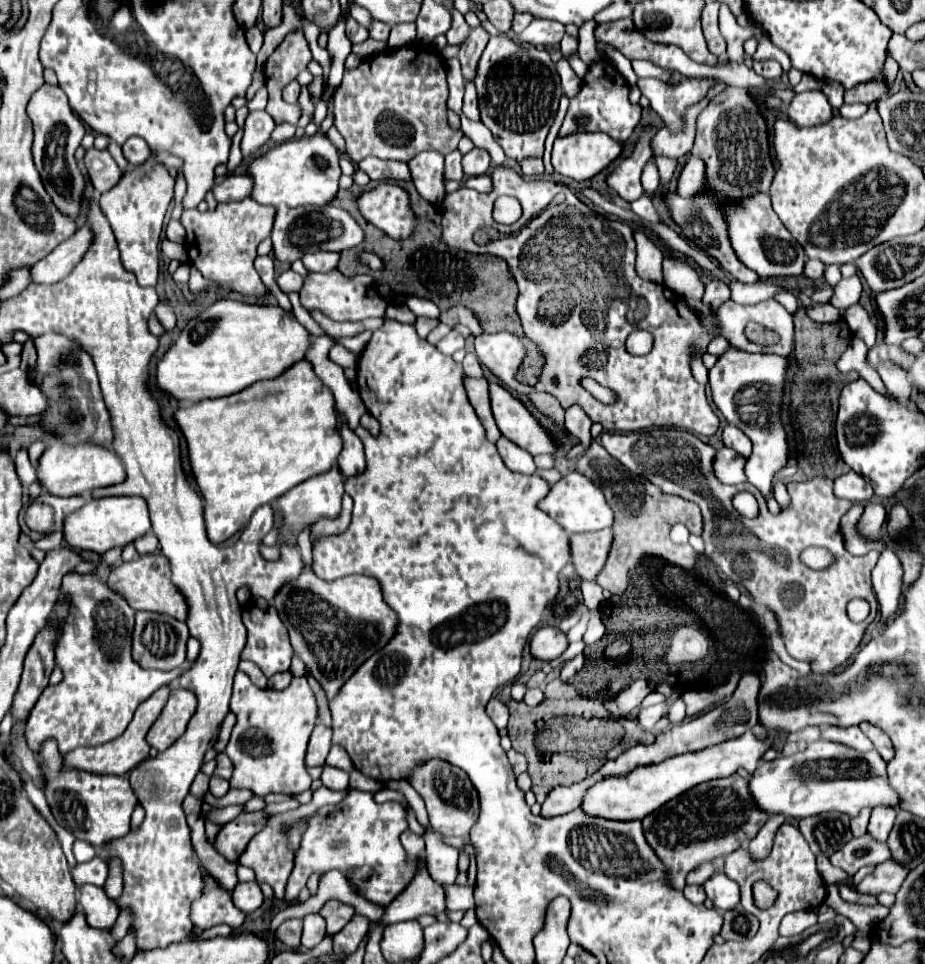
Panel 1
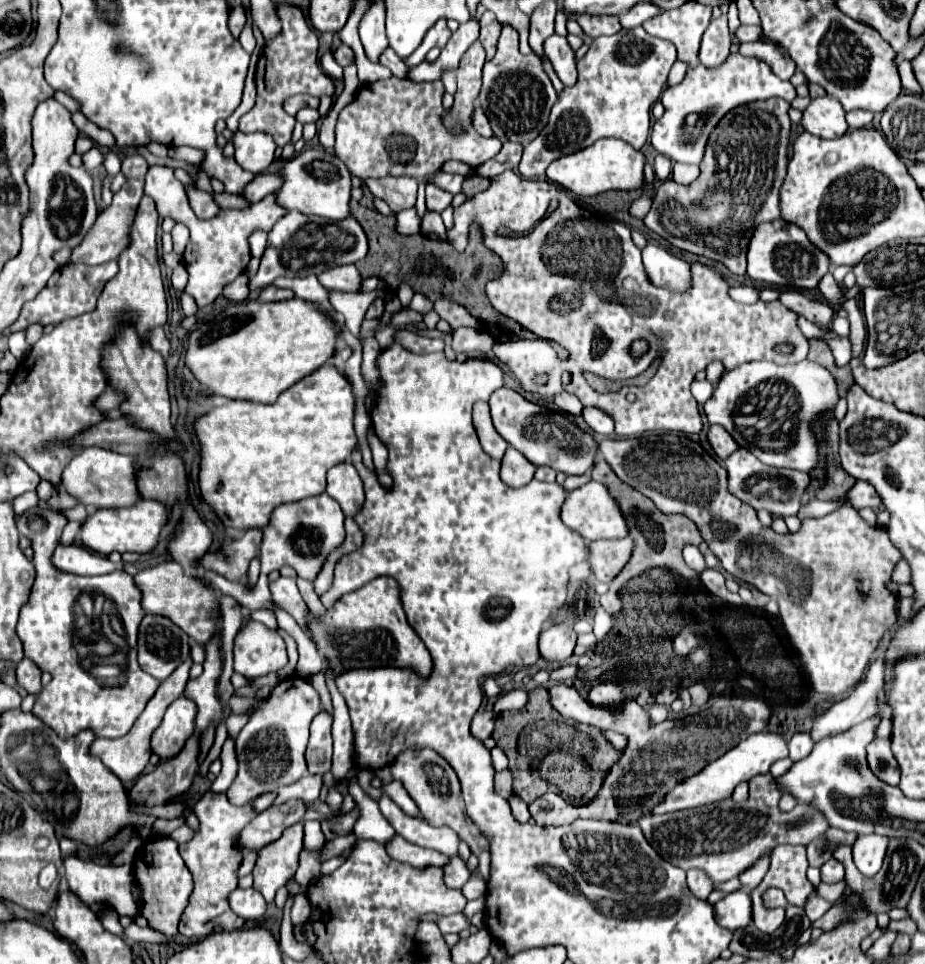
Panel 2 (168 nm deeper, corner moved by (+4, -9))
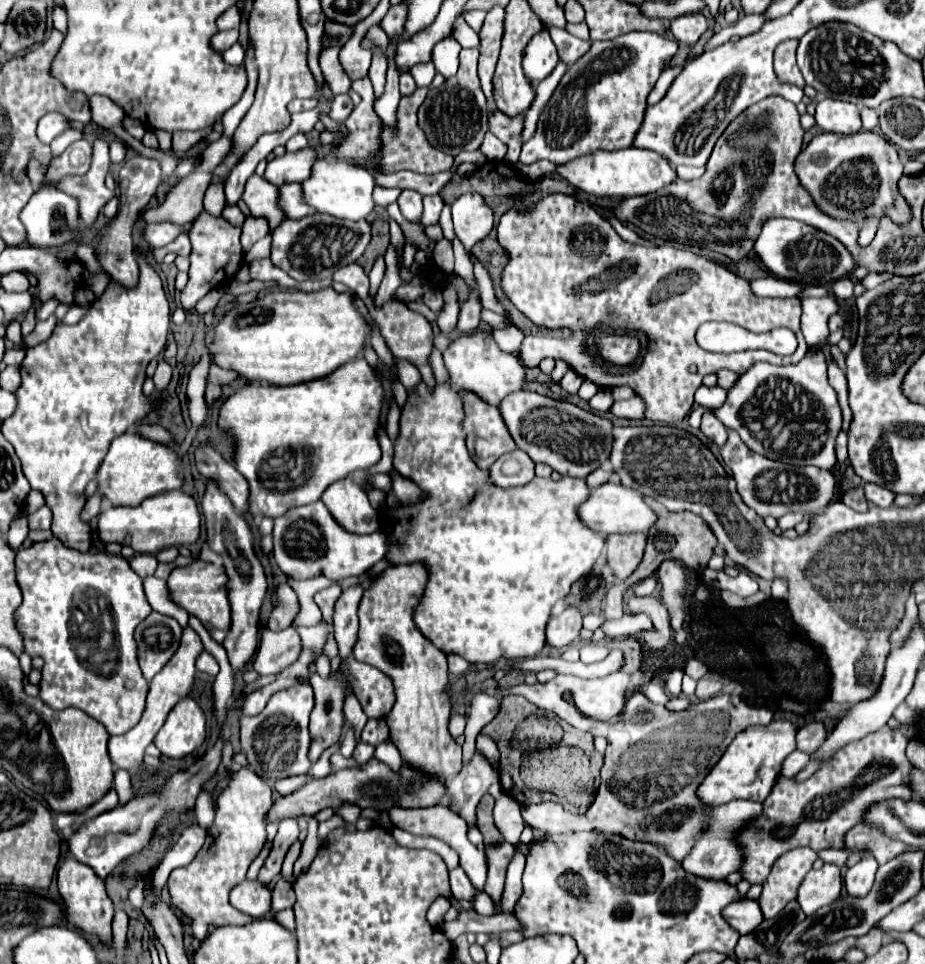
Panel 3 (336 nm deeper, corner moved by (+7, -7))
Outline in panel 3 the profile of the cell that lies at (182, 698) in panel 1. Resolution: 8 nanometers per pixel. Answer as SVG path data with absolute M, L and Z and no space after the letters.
M184 697L158 731L154 745L164 757L180 759L202 745L206 737L204 711L192 697Z

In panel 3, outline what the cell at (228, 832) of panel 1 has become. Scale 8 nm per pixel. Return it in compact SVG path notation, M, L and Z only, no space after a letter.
M372 759L360 769L342 769L336 773L330 773L324 779L310 779L306 785L302 785L298 791L280 797L278 801L272 803L272 809L268 811L268 823L272 821L282 821L282 819L298 819L302 815L316 815L324 807L338 809L344 801L356 803L362 809L378 809L378 811L388 811L392 805L398 807L430 807L440 803L444 795L444 785L438 785L436 781L428 779L424 773L408 767L402 763L402 769L398 773L392 773L388 765Z

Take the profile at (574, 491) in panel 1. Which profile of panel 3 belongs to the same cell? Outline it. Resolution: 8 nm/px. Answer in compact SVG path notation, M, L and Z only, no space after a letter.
M608 481L604 485L596 487L588 495L588 501L584 501L584 505L580 505L578 517L584 521L584 525L588 525L590 529L596 529L596 533L604 533L604 535L644 531L656 521L654 511L642 501L642 495L638 491L626 489L614 481Z

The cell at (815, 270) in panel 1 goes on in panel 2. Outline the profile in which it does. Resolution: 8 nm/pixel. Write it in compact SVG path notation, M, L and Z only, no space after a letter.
M831 273L821 279L819 291L821 291L821 295L827 299L827 303L831 303L831 305L837 305L837 307L839 307L839 305L843 305L843 301L845 301L845 289L833 279Z

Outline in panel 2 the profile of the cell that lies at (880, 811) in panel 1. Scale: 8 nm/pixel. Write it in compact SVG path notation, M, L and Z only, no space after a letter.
M859 835L859 839L855 841L853 861L865 877L873 877L881 869L887 841L889 839L883 839L883 835Z

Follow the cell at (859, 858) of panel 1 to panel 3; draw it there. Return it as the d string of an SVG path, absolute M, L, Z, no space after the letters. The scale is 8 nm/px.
M824 863L822 869L812 869L800 889L798 889L798 903L806 915L816 913L820 907L830 905L838 899L842 889L842 871L834 863Z

